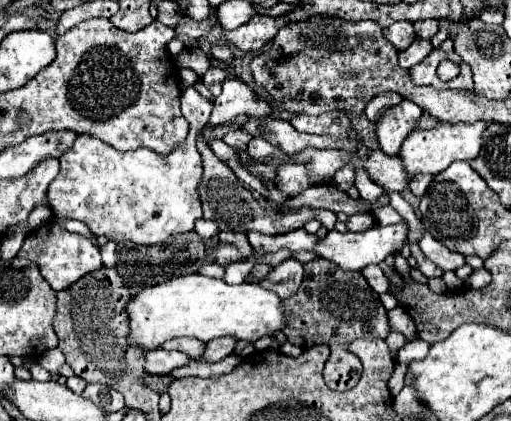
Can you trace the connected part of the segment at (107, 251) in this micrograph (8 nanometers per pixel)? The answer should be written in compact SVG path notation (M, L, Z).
M107 242L100 247L103 265L107 268L115 268L116 266L116 243Z

